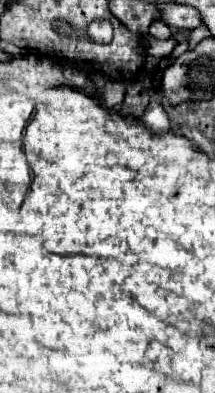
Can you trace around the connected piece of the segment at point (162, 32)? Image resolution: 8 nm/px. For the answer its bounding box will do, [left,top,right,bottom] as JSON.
[148,19,172,39]

